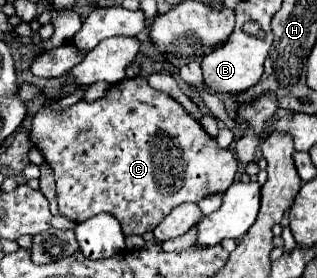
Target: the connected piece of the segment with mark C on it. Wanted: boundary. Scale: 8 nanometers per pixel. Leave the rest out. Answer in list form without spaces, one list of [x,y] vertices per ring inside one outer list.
[[[143,76],[113,84],[107,94],[95,102],[81,100],[61,112],[41,108],[33,116],[29,138],[55,174],[59,214],[79,224],[99,212],[111,212],[121,222],[125,236],[155,230],[155,226],[183,202],[199,202],[207,194],[225,192],[233,184],[239,168],[233,150],[219,148],[181,104],[165,92],[153,90]]]

